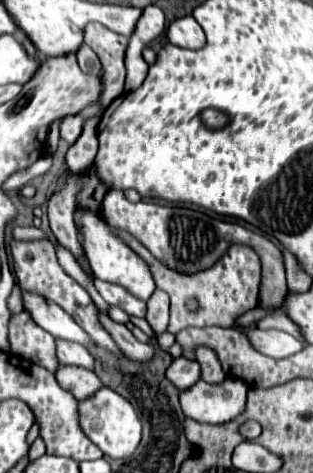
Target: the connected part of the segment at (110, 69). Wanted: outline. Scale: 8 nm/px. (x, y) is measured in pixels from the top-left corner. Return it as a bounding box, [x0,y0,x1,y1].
[84,24,128,102]

